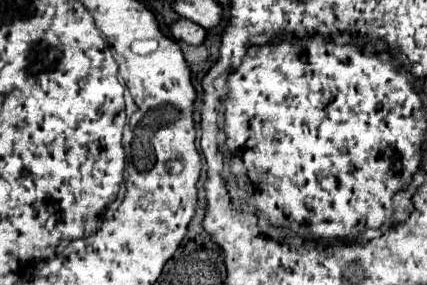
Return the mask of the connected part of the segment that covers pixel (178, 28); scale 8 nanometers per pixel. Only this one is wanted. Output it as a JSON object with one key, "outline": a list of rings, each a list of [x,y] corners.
{"outline":[[[176,20],[172,26],[170,26],[170,32],[174,36],[174,40],[178,42],[186,42],[186,44],[192,44],[192,46],[198,46],[204,42],[206,38],[206,30],[198,24],[194,24],[192,20]]]}

